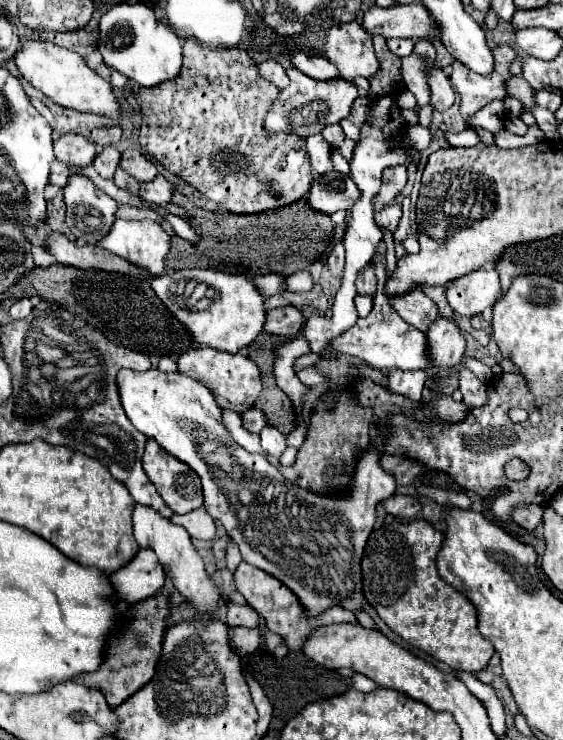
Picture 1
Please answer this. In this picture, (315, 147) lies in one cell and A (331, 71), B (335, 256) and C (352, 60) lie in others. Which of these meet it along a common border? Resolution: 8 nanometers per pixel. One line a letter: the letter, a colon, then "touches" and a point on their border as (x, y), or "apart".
A: apart
B: apart
C: apart

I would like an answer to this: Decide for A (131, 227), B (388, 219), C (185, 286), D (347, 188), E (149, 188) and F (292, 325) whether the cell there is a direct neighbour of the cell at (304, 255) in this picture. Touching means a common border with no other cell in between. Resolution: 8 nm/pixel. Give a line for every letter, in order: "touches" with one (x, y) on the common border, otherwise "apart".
A: touches (169, 250)
B: apart
C: touches (194, 267)
D: touches (315, 208)
E: touches (172, 196)
F: apart

